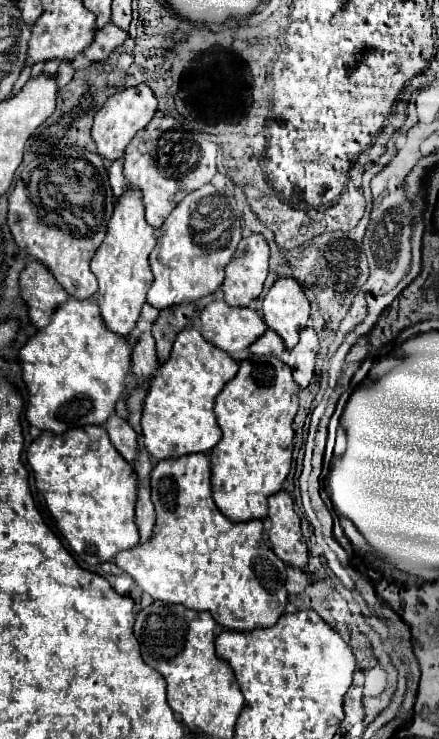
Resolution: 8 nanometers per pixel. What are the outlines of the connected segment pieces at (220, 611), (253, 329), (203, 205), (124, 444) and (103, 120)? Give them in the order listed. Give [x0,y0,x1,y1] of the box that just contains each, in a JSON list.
[[116,454,286,632],[200,300,266,354],[148,184,242,310],[104,414,140,464],[92,84,158,160]]

